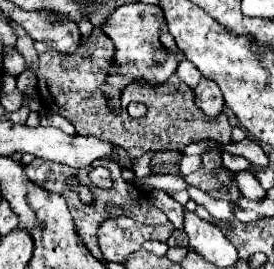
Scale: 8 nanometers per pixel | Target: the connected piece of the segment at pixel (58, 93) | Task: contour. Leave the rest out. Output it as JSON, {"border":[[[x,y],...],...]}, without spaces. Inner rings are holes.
{"border":[[[95,27],[85,37],[85,41],[79,45],[75,53],[47,55],[47,61],[43,61],[39,69],[41,105],[43,107],[47,105],[49,111],[59,113],[65,119],[69,119],[79,135],[95,135],[101,139],[111,139],[111,143],[119,143],[119,147],[139,157],[145,155],[149,149],[183,151],[191,141],[201,141],[201,139],[215,139],[219,143],[231,143],[231,125],[227,117],[221,113],[211,121],[211,117],[195,109],[193,91],[185,83],[181,83],[177,77],[173,77],[171,83],[163,83],[159,87],[135,87],[135,85],[125,87],[123,99],[127,99],[127,103],[123,105],[121,113],[113,113],[101,91],[101,85],[107,81],[111,45],[113,43],[107,39],[107,35],[103,35],[103,31]],[[131,101],[139,101],[147,107],[147,113],[143,119],[129,117],[127,105]]]}

